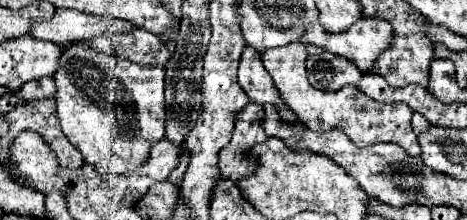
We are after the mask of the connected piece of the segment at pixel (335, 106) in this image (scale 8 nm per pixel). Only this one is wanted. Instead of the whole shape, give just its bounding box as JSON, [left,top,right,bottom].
[261,42,421,156]

